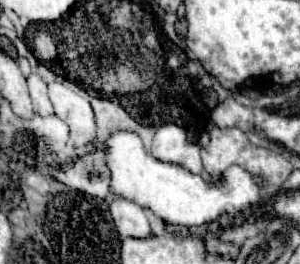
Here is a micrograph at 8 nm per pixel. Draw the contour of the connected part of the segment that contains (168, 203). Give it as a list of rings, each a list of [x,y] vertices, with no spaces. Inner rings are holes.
[[[117,131],[117,133],[113,133],[104,144],[96,146],[90,143],[81,148],[74,148],[74,150],[71,151],[79,151],[79,149],[83,149],[83,153],[81,153],[79,157],[97,149],[105,151],[105,153],[107,153],[107,163],[109,163],[109,167],[111,167],[111,191],[113,191],[117,197],[125,197],[125,199],[135,201],[137,205],[149,207],[159,219],[163,219],[163,221],[167,221],[167,223],[179,223],[179,225],[209,223],[209,221],[215,221],[219,213],[235,215],[237,211],[245,209],[247,205],[259,201],[257,183],[259,183],[261,179],[249,175],[245,169],[233,165],[233,167],[229,167],[229,169],[223,173],[223,181],[213,183],[207,175],[205,175],[205,177],[201,177],[201,175],[191,175],[187,169],[183,169],[183,167],[179,167],[179,165],[161,163],[161,161],[153,159],[149,153],[145,153],[141,139],[139,139],[137,135],[133,135],[133,133],[127,133],[127,131]]]

